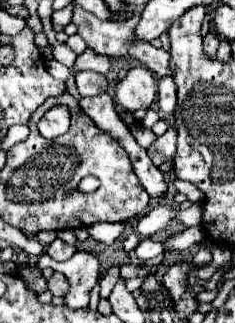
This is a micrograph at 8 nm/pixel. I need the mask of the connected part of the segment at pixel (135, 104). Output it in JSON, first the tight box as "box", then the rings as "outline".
{"box":[115,66,157,112],"outline":[[[145,66],[131,68],[127,76],[119,80],[115,86],[115,102],[127,112],[149,108],[155,96],[157,96],[157,80],[153,72]]]}

